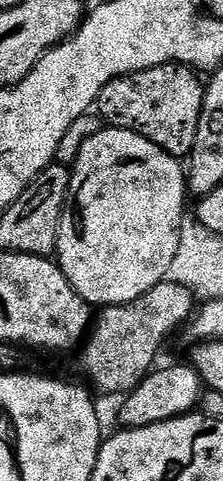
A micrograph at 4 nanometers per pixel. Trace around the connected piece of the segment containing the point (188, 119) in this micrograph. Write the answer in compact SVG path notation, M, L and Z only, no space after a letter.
M164 64L107 82L99 94L95 112L106 125L131 130L155 142L167 154L185 158L195 146L204 93L202 77L194 69L184 64Z

